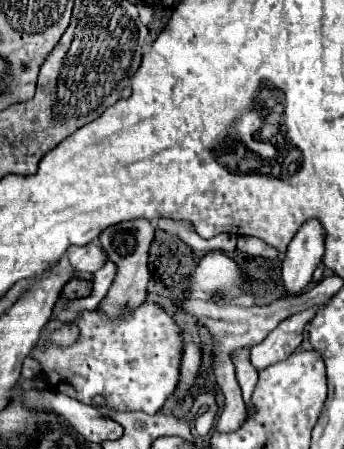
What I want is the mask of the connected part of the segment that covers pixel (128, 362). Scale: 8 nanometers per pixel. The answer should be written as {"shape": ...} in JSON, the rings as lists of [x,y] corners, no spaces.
{"shape":[[[146,301],[136,311],[128,313],[122,319],[108,319],[104,313],[86,311],[80,319],[74,321],[80,327],[80,339],[70,347],[48,347],[46,351],[34,347],[32,357],[38,359],[44,367],[44,375],[52,391],[60,391],[82,403],[92,403],[94,395],[104,395],[106,403],[118,411],[144,411],[158,413],[170,393],[174,393],[180,377],[180,359],[182,359],[182,337],[180,327],[170,315],[164,313],[156,303]]]}

